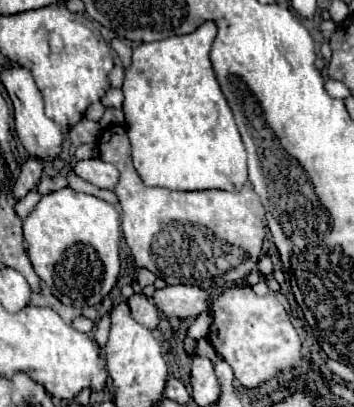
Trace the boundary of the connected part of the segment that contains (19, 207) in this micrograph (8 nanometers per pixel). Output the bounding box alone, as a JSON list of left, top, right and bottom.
[16,189,41,219]

